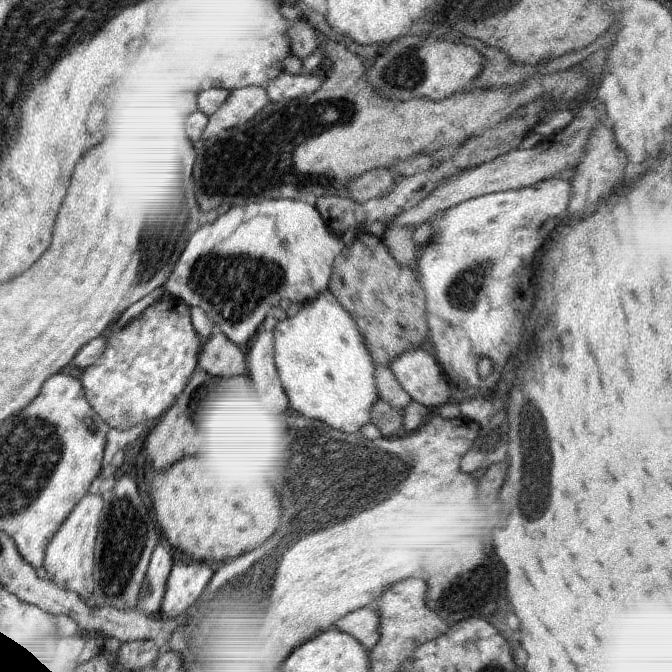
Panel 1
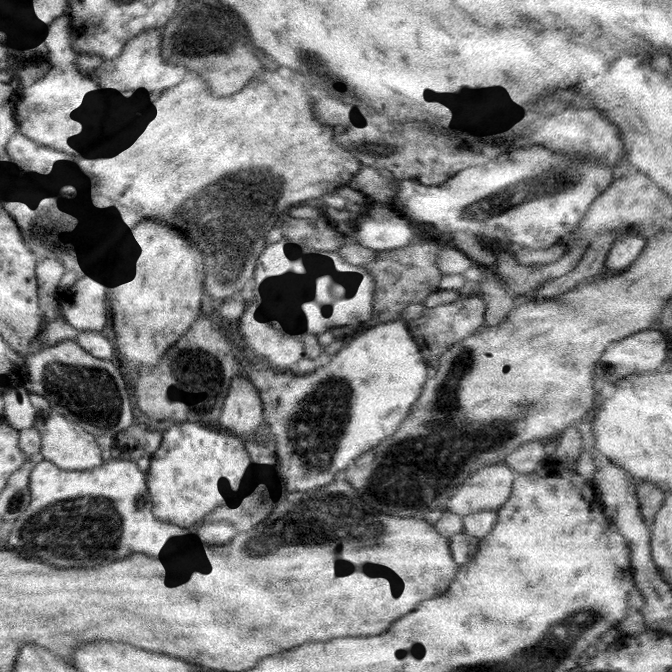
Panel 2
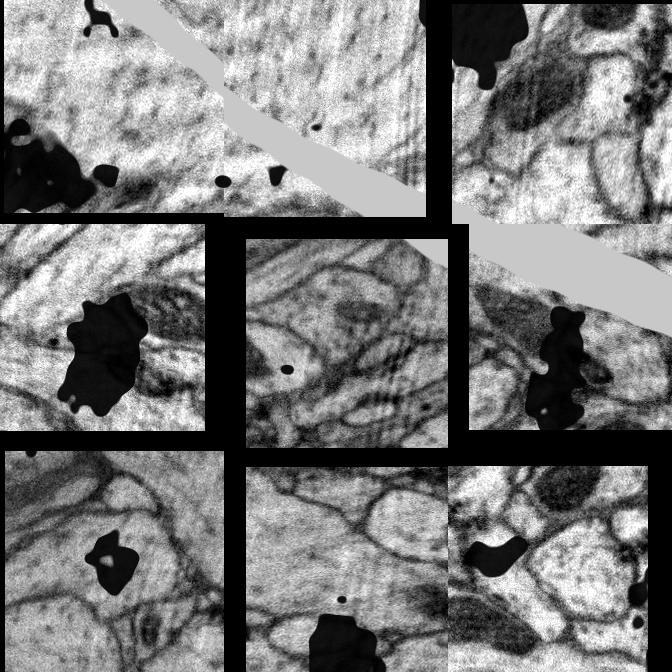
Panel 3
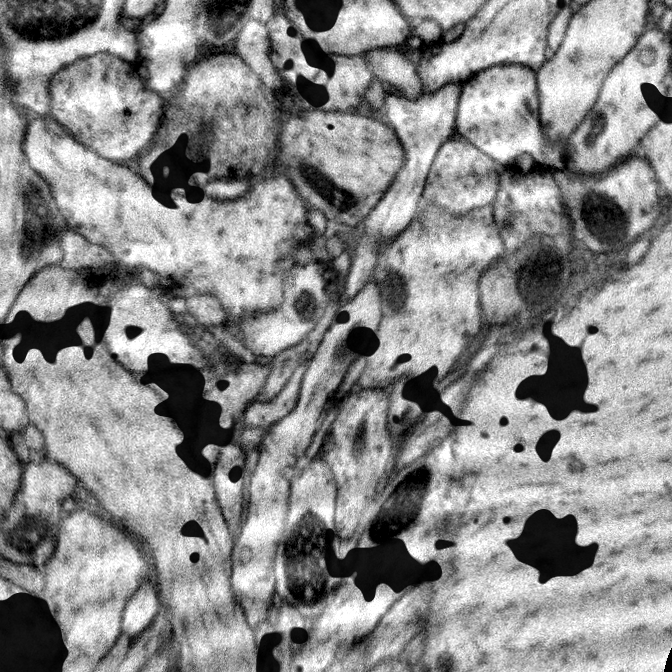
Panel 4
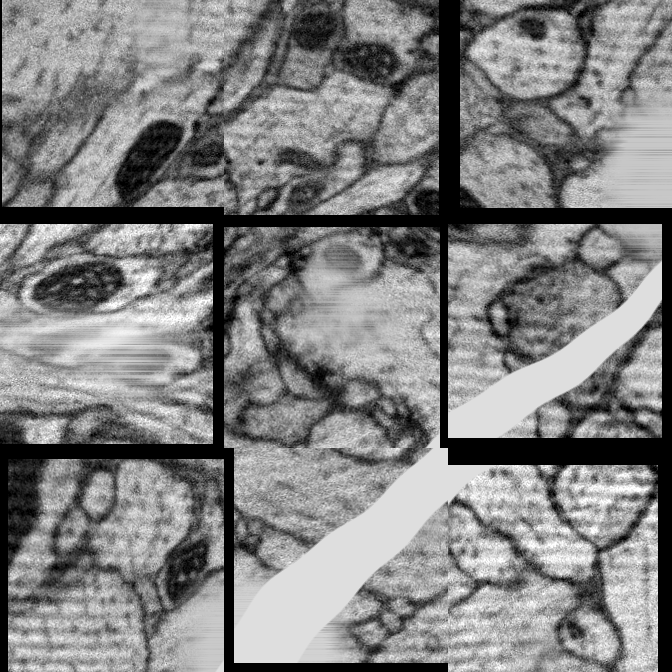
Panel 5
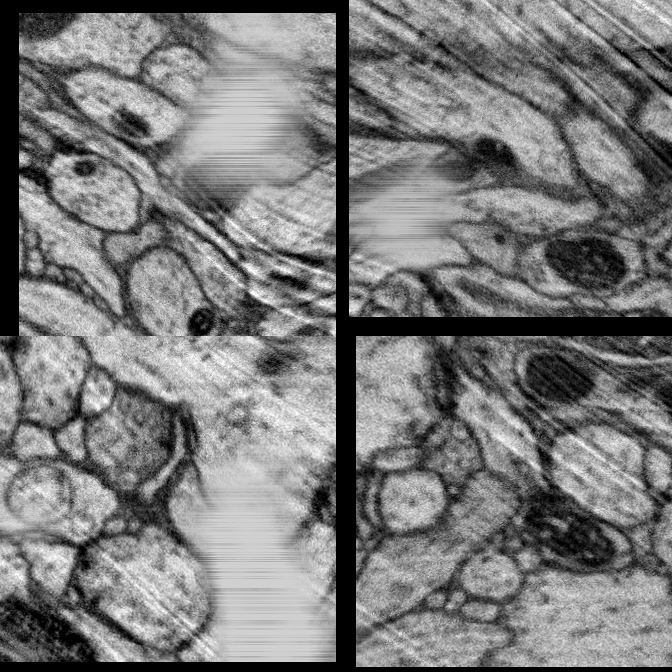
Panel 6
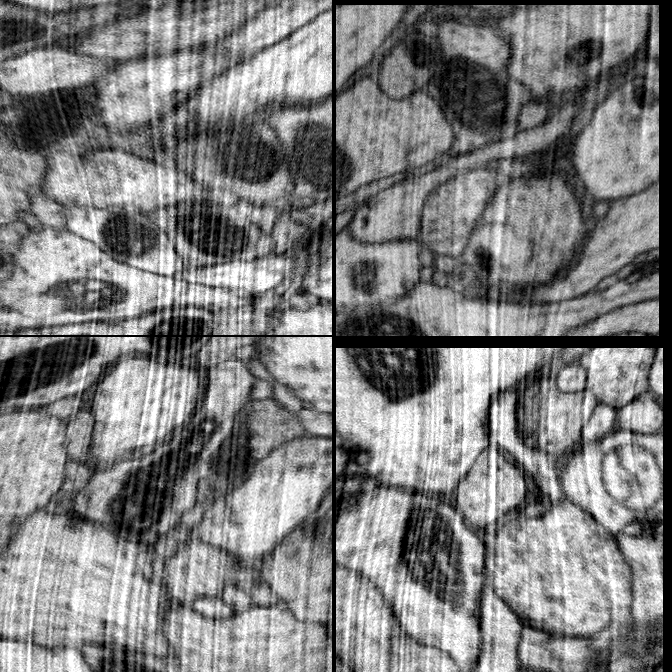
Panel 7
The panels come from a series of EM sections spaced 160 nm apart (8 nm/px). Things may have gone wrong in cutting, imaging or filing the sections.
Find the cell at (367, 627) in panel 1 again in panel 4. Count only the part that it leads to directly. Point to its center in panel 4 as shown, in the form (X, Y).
(463, 176)

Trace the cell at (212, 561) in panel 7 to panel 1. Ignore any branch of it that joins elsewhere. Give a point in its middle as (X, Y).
(239, 107)

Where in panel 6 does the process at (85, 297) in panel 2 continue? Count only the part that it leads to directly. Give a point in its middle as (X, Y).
(97, 392)

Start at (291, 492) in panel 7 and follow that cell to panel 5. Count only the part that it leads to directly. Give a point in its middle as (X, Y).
(350, 441)

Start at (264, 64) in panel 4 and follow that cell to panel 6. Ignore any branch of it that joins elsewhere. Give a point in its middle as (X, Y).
(72, 437)

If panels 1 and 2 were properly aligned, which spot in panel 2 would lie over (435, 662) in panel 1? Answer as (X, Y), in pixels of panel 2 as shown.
(106, 39)

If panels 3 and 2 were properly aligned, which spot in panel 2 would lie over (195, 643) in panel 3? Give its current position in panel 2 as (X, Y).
(573, 497)

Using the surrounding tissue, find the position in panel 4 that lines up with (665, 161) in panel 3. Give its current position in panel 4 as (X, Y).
(484, 127)

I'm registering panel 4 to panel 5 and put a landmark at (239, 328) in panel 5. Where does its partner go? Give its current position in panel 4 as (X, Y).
(264, 420)

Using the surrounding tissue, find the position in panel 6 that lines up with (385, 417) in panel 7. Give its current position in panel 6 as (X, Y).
(310, 426)

